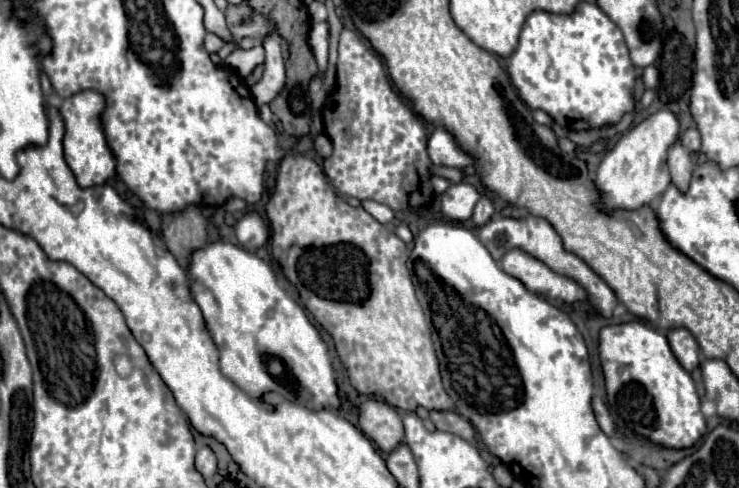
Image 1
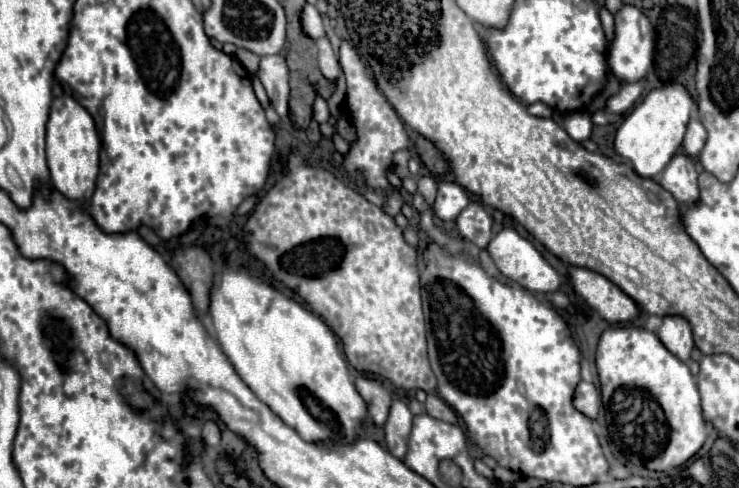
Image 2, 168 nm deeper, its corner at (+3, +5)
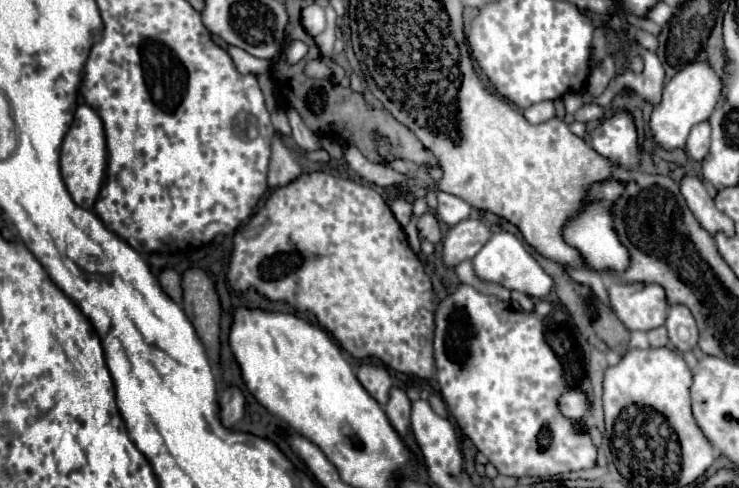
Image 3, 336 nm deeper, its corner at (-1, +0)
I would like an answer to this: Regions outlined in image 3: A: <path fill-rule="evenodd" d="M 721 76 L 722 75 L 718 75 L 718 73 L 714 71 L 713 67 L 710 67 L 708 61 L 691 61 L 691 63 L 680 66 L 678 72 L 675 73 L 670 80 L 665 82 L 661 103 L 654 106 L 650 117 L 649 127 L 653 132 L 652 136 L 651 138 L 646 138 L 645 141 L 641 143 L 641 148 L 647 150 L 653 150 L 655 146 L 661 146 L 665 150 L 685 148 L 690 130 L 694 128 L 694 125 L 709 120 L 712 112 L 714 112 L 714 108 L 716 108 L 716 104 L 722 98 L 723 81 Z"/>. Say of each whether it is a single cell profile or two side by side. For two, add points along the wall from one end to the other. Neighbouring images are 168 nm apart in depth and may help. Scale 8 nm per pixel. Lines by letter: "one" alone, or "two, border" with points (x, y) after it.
A: one

